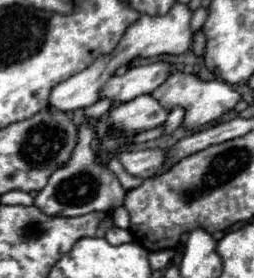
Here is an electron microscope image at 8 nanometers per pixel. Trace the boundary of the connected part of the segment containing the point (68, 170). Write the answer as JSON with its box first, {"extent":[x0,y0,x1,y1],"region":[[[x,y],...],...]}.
{"extent":[35,124,125,216],"region":[[[83,124],[79,128],[79,142],[69,158],[69,162],[61,168],[57,168],[47,186],[35,196],[35,206],[39,206],[49,216],[81,216],[89,212],[105,212],[115,210],[123,204],[125,190],[121,188],[117,176],[97,160],[97,156],[91,152],[91,140],[93,140],[93,128],[89,124]]]}

